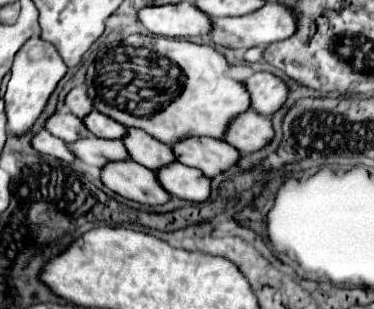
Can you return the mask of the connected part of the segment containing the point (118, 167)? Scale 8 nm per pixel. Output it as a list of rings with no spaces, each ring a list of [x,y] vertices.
[[[132,160],[108,162],[100,170],[100,180],[118,196],[140,204],[158,206],[166,204],[170,198],[168,192],[164,192],[164,188],[160,186],[156,174]]]

